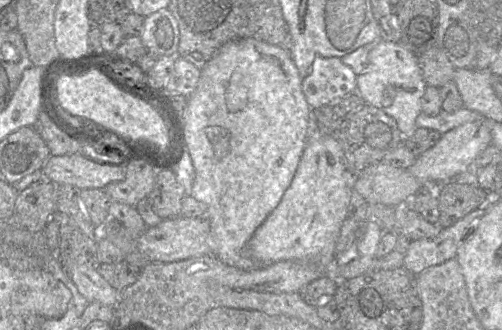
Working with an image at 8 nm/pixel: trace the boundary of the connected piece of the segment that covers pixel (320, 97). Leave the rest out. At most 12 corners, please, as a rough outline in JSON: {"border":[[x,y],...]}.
{"border":[[317,57],[302,79],[312,109],[357,92],[342,57]]}

